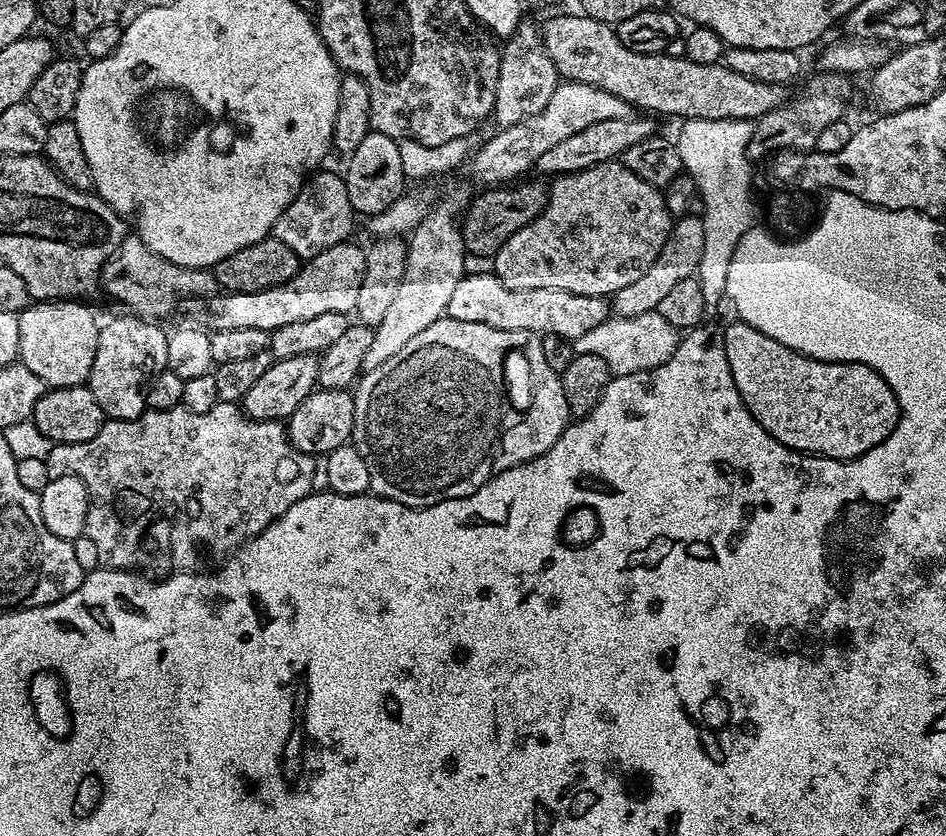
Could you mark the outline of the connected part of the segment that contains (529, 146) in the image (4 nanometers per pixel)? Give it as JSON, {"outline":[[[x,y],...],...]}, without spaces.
{"outline":[[[573,80],[561,82],[556,85],[550,102],[546,102],[541,112],[509,128],[500,128],[497,136],[490,137],[477,152],[475,149],[470,160],[472,176],[481,180],[484,186],[507,185],[528,174],[523,172],[533,171],[538,158],[542,158],[546,150],[558,146],[558,142],[570,138],[570,134],[578,134],[578,130],[586,130],[586,126],[594,126],[594,122],[607,122],[609,118],[629,118],[633,112],[631,104],[598,86]]]}

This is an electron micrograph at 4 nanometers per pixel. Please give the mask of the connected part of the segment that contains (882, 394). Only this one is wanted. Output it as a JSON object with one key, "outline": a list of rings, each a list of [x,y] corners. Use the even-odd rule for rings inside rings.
{"outline":[[[733,319],[733,324],[728,324],[724,328],[724,357],[730,366],[730,374],[734,378],[734,386],[750,414],[762,426],[762,430],[769,432],[774,439],[782,442],[787,448],[793,448],[796,452],[802,452],[809,456],[822,456],[825,460],[853,460],[866,452],[871,452],[872,448],[880,444],[892,433],[894,426],[900,421],[900,407],[896,401],[896,395],[890,390],[890,386],[874,369],[865,364],[846,364],[835,358],[815,358],[810,354],[803,354],[794,351],[790,346],[762,334],[762,330],[754,330],[754,326],[744,323],[743,320]]]}

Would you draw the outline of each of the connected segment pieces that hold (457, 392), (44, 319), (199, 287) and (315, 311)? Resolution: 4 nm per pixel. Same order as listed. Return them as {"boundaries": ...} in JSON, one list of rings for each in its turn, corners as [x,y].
{"boundaries":[[[[447,318],[440,319],[422,330],[420,334],[411,338],[406,346],[392,358],[387,358],[386,362],[378,369],[364,372],[359,377],[354,388],[354,430],[350,443],[356,447],[358,454],[366,458],[366,470],[370,470],[370,489],[375,495],[383,500],[393,500],[400,505],[411,508],[432,509],[438,502],[446,502],[454,498],[466,498],[474,494],[493,475],[493,469],[489,468],[487,461],[491,460],[488,455],[492,437],[499,436],[502,432],[502,424],[480,424],[480,416],[484,414],[502,414],[498,410],[484,410],[484,404],[480,400],[506,400],[506,392],[472,392],[472,376],[474,376],[474,360],[478,360],[478,354],[484,354],[484,338],[498,338],[510,334],[510,330],[498,330],[494,326],[486,326],[482,322],[458,322]]],[[[79,299],[46,300],[33,302],[26,311],[19,313],[18,342],[20,343],[19,363],[34,370],[38,378],[48,388],[69,388],[79,384],[87,385],[88,375],[94,366],[94,354],[98,354],[98,338],[102,327],[101,321],[96,321],[96,316],[87,308],[87,303]]],[[[128,234],[116,254],[104,264],[102,288],[110,295],[117,296],[128,307],[125,309],[144,318],[160,318],[156,316],[170,315],[183,300],[191,296],[207,297],[213,291],[214,281],[211,271],[178,266],[154,254],[139,235]]],[[[352,243],[330,246],[330,250],[322,250],[322,254],[303,261],[298,274],[294,274],[290,282],[282,282],[282,286],[270,286],[270,290],[258,290],[254,294],[224,292],[220,296],[209,295],[206,300],[208,313],[203,323],[212,332],[243,330],[246,326],[250,330],[266,330],[270,334],[278,330],[278,326],[303,322],[305,318],[327,313],[351,313],[358,302],[362,278],[366,274],[365,249]]]]}

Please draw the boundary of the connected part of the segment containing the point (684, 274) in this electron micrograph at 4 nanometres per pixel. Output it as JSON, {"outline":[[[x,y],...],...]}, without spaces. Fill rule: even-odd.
{"outline":[[[689,214],[681,216],[668,231],[666,242],[658,254],[658,258],[648,267],[642,278],[630,282],[630,286],[622,286],[622,290],[615,292],[610,298],[610,312],[613,317],[638,318],[638,314],[655,312],[659,309],[662,298],[678,282],[696,276],[702,262],[702,250],[706,243],[706,230],[703,219],[699,215]]]}

